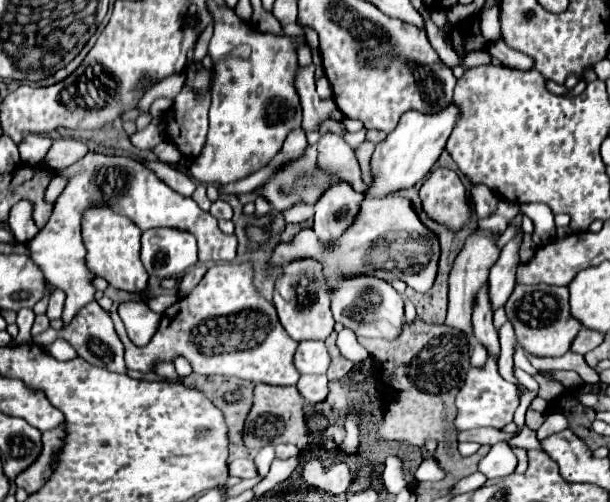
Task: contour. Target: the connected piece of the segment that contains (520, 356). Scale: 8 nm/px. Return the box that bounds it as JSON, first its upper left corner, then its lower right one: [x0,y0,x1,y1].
[514,346,538,376]

